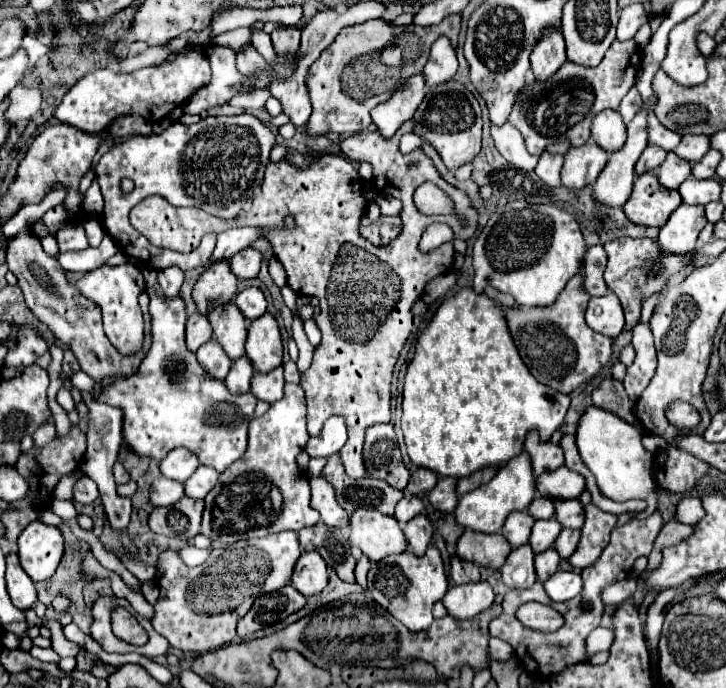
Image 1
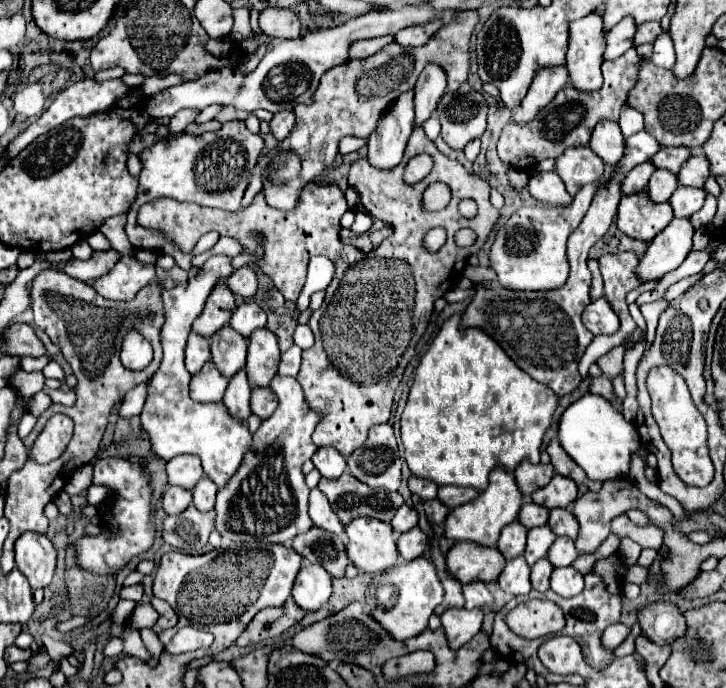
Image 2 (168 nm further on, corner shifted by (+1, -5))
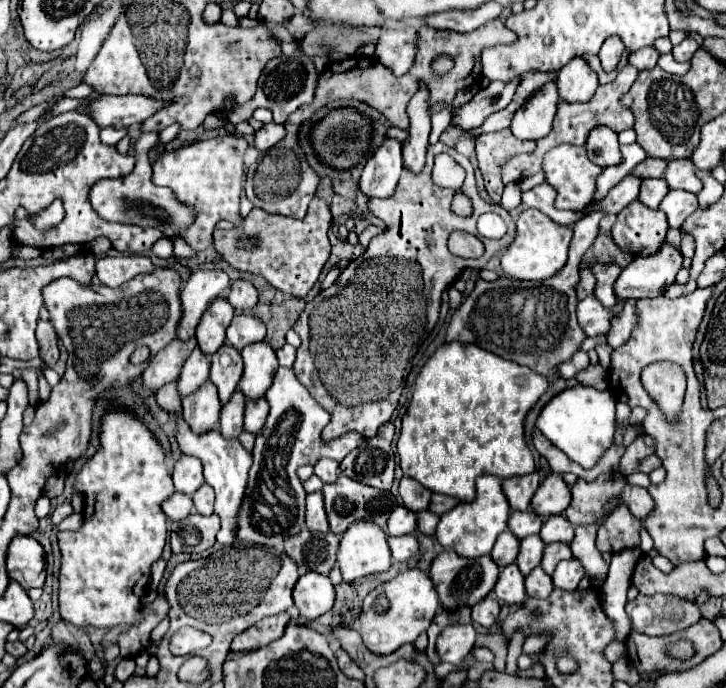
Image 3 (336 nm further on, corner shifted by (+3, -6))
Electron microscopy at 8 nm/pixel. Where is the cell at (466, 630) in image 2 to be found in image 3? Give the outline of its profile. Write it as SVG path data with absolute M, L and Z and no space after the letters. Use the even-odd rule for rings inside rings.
M450 625L438 637L436 653L440 661L460 667L464 657L472 651L474 641L476 641L476 631L472 625Z

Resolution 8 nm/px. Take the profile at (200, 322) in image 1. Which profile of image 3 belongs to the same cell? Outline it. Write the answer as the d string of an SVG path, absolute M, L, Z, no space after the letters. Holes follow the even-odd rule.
M198 347L192 351L188 361L182 367L180 379L178 379L178 393L180 397L186 397L194 393L210 375L210 357L204 355Z

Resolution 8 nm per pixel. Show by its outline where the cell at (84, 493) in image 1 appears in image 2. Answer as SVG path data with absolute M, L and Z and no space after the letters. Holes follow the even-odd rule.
M84 464L80 466L76 472L72 473L69 482L67 482L63 490L69 495L86 494L88 488L92 486L92 472L94 472L94 466L92 464Z

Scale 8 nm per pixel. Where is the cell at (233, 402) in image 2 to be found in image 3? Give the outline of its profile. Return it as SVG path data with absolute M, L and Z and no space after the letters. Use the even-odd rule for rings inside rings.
M234 391L230 401L222 407L220 413L220 427L218 431L224 435L224 439L236 439L242 433L242 421L244 421L244 395L242 391Z

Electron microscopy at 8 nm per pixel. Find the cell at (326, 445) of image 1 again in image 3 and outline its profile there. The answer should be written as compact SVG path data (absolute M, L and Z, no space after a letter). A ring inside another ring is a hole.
M320 459L314 465L314 473L324 481L324 483L334 483L338 479L338 463L334 459Z

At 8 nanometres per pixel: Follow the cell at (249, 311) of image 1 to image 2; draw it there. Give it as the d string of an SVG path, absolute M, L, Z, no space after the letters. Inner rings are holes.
M244 302L234 310L230 326L244 338L248 338L254 330L266 326L266 312L256 302Z

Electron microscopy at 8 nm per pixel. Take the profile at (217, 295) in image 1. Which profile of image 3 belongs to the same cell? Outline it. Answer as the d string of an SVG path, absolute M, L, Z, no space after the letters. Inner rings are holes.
M214 299L210 307L204 311L198 327L196 339L198 347L204 355L212 355L226 343L226 329L234 317L234 309L226 299Z

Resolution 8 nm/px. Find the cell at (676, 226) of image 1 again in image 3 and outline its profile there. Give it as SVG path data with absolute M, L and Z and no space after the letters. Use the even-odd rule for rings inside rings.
M664 243L664 247L650 257L634 257L634 261L620 273L614 283L616 303L630 299L652 299L666 293L682 267L682 255Z

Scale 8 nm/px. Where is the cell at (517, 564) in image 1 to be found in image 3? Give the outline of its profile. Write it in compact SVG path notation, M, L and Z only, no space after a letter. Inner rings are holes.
M514 563L500 571L500 577L498 577L496 585L494 585L494 593L496 593L498 601L508 603L508 605L524 601L524 597L526 597L524 577L522 577L520 569Z

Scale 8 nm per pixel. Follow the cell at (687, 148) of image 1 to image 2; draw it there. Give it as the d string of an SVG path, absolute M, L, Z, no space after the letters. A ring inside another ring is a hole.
M678 146L678 148L662 148L658 154L654 154L654 158L650 160L656 168L666 168L674 174L680 172L680 166L684 166L684 162L688 162L688 158L692 156L692 150L688 150L688 146Z

